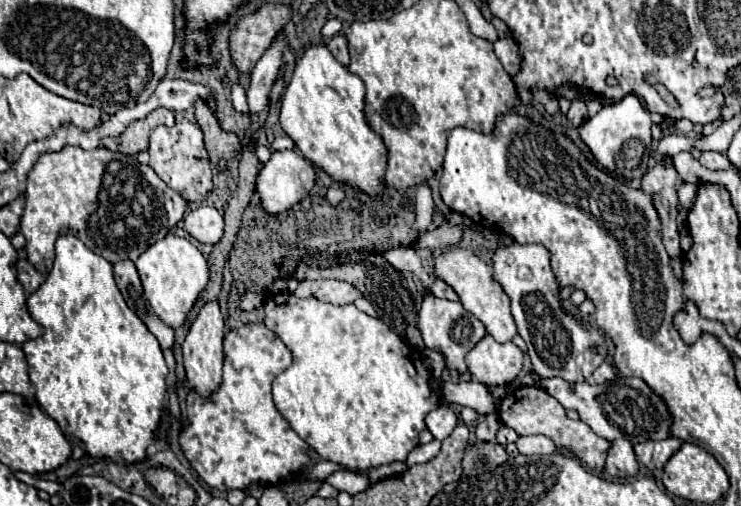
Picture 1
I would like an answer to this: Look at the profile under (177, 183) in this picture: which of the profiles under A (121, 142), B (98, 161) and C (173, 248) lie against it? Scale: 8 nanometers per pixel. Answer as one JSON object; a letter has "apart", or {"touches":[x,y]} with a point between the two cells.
{"A":{"touches":[155,128]},"B":{"touches":[168,185]},"C":"apart"}

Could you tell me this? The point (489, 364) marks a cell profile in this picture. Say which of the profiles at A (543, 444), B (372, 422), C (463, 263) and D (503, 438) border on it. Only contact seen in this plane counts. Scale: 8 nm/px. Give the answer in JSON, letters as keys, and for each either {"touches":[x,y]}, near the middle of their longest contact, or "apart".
{"A":"apart","B":"apart","C":{"touches":[497,340]},"D":"apart"}

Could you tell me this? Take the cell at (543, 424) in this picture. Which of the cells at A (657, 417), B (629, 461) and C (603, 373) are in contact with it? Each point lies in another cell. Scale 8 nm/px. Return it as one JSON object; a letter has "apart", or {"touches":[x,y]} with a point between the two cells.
{"A":{"touches":[552,396]},"B":{"touches":[606,455]},"C":"apart"}

